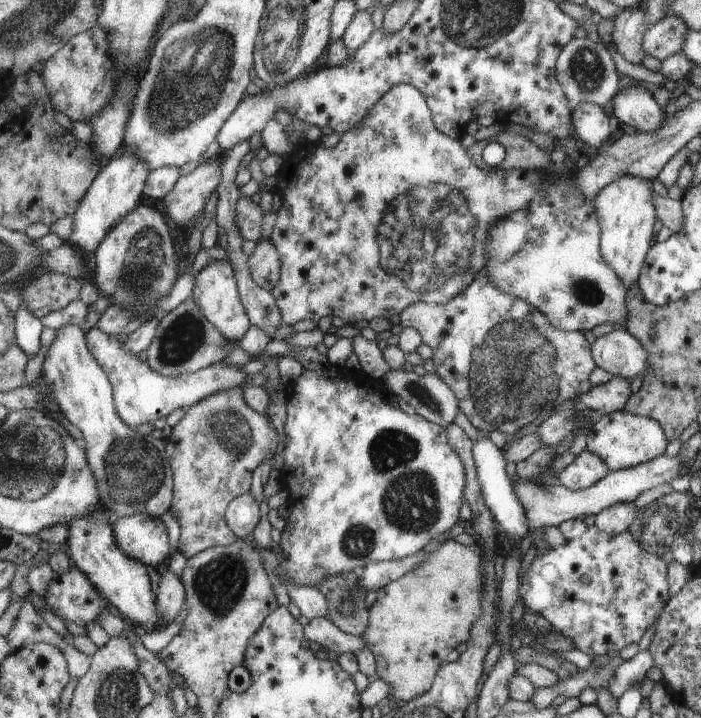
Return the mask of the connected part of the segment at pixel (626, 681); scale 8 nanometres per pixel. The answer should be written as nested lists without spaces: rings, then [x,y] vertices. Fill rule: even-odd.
[[[640,650],[630,660],[625,661],[615,670],[608,690],[612,693],[614,698],[618,699],[630,686],[634,684],[641,684],[646,676],[646,673],[654,665],[654,656],[650,654],[650,650]]]

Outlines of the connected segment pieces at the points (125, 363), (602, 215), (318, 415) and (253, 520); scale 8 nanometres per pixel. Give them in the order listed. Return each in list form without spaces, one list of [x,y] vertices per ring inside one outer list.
[[[94,327],[89,330],[87,338],[91,354],[110,376],[110,382],[114,388],[115,407],[120,419],[130,427],[135,428],[146,423],[153,424],[154,421],[168,417],[181,407],[189,408],[203,401],[204,398],[211,397],[212,394],[243,386],[246,378],[246,373],[240,370],[239,366],[222,366],[218,363],[172,378],[172,376],[158,374],[148,366],[146,360],[140,360],[138,355],[124,350],[116,335],[104,334],[102,330]]]
[[[624,176],[608,185],[596,197],[596,211],[602,224],[602,254],[603,258],[615,268],[616,274],[624,280],[627,288],[639,282],[639,275],[646,264],[646,257],[652,236],[654,236],[654,210],[656,204],[652,196],[650,180],[638,176]]]
[[[346,367],[334,368],[334,374],[324,372],[308,372],[304,369],[302,374],[293,384],[293,394],[287,400],[288,420],[284,424],[284,468],[292,469],[291,474],[286,474],[286,484],[288,485],[288,504],[290,516],[287,524],[282,531],[282,555],[278,556],[279,564],[277,571],[288,580],[294,580],[300,586],[318,586],[328,576],[334,574],[352,573],[352,570],[361,569],[366,564],[379,561],[395,560],[399,555],[407,555],[419,552],[432,538],[439,537],[442,532],[454,528],[458,522],[458,512],[460,506],[464,504],[464,480],[463,460],[460,459],[458,452],[451,446],[447,438],[446,428],[438,424],[432,424],[428,420],[421,418],[415,412],[402,412],[402,407],[392,408],[392,398],[384,388],[381,387],[379,380],[372,380],[360,371],[353,371]]]
[[[252,494],[237,497],[226,512],[228,527],[239,537],[248,537],[252,534],[260,518],[260,503]]]

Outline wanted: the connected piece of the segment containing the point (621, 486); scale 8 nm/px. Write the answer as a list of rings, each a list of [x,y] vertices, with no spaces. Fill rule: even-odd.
[[[661,455],[652,461],[631,468],[609,471],[599,482],[580,491],[572,491],[561,485],[540,488],[534,480],[518,479],[513,486],[518,500],[524,504],[528,526],[530,529],[534,529],[546,526],[558,527],[571,519],[603,513],[605,509],[620,502],[633,503],[644,490],[670,483],[677,476],[683,476],[683,460],[678,458],[678,455],[672,456],[672,458]]]

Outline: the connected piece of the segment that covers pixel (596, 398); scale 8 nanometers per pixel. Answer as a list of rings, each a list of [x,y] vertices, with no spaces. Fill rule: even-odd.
[[[614,377],[610,382],[583,393],[582,399],[581,407],[588,410],[607,414],[623,411],[631,399],[630,382],[626,378]]]

